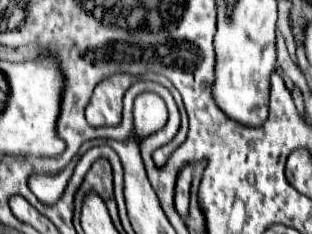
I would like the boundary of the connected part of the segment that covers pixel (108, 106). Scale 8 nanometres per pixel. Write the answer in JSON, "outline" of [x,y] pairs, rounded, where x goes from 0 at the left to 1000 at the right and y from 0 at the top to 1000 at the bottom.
{"outline":[[[362,316],[311,359],[279,462],[272,496],[292,538],[375,538],[388,530],[388,436],[401,385],[439,350],[426,316]]]}

